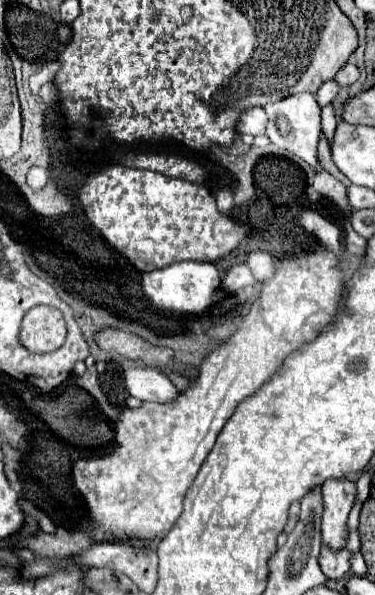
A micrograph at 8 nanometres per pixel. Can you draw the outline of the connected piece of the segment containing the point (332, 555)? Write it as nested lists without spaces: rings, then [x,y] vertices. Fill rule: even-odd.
[[[321,548],[319,554],[319,566],[327,578],[343,578],[347,576],[351,564],[349,564],[349,552],[345,550],[331,550],[331,548]]]

